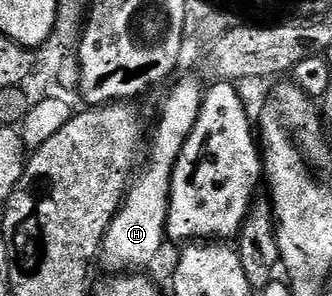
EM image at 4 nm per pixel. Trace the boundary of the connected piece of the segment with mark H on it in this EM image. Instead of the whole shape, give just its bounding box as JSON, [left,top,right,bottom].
[102,76,205,274]

